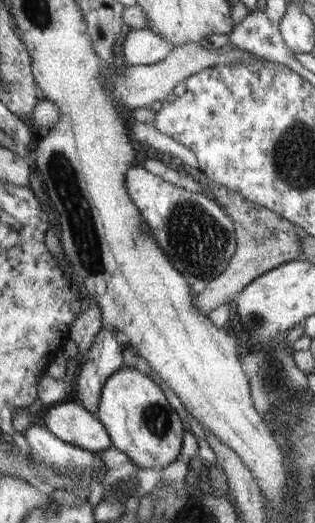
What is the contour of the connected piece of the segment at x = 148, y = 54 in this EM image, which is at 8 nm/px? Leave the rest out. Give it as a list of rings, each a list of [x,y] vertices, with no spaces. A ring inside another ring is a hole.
[[[143,26],[127,33],[123,43],[123,57],[127,65],[153,65],[163,61],[173,48],[169,40]]]

